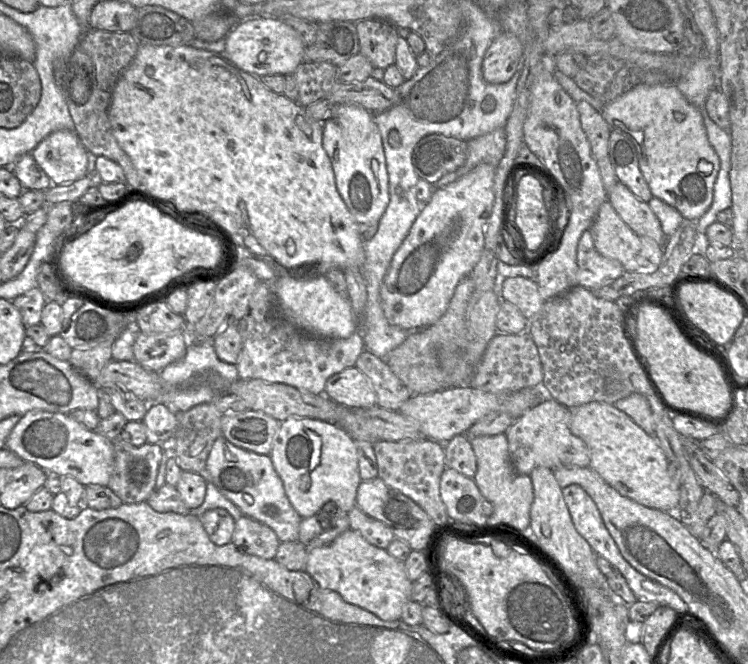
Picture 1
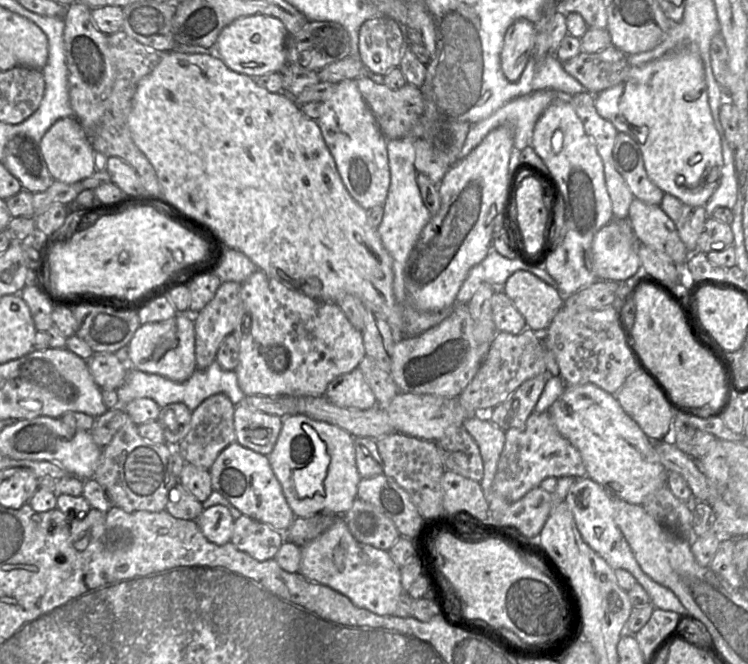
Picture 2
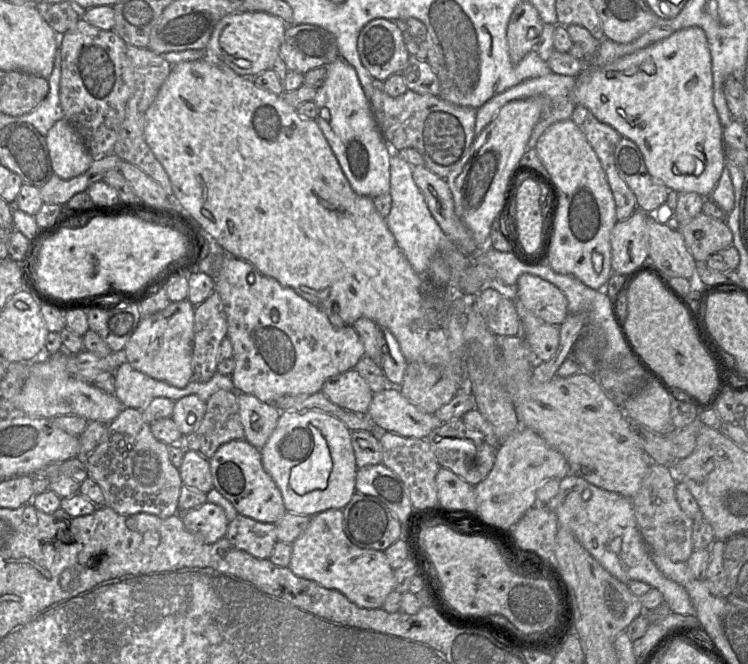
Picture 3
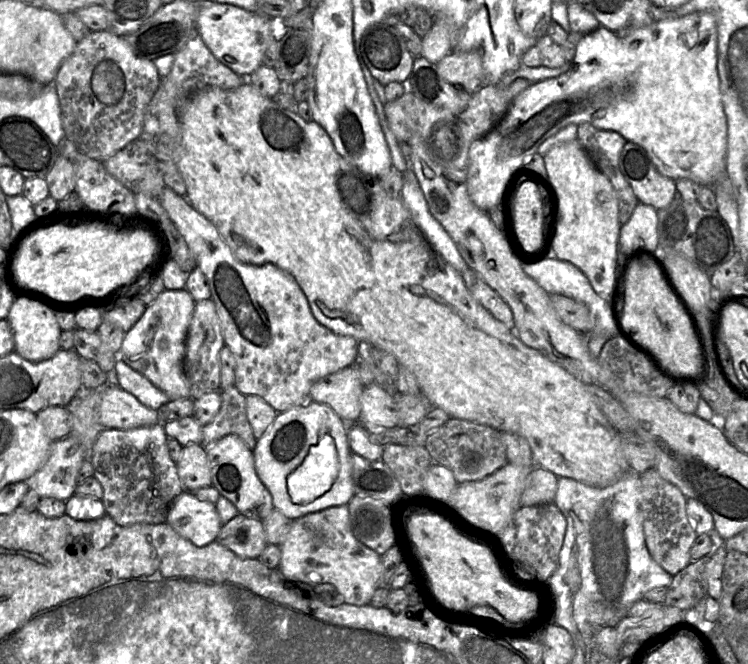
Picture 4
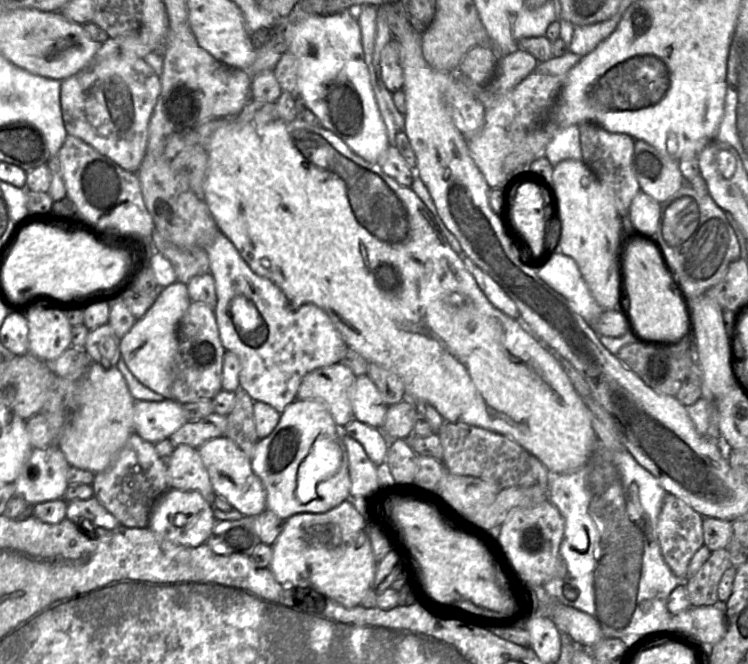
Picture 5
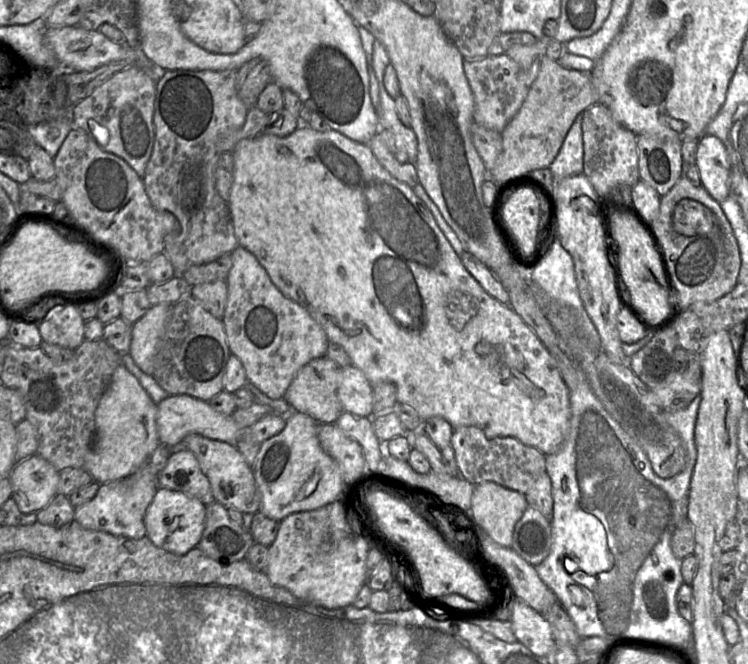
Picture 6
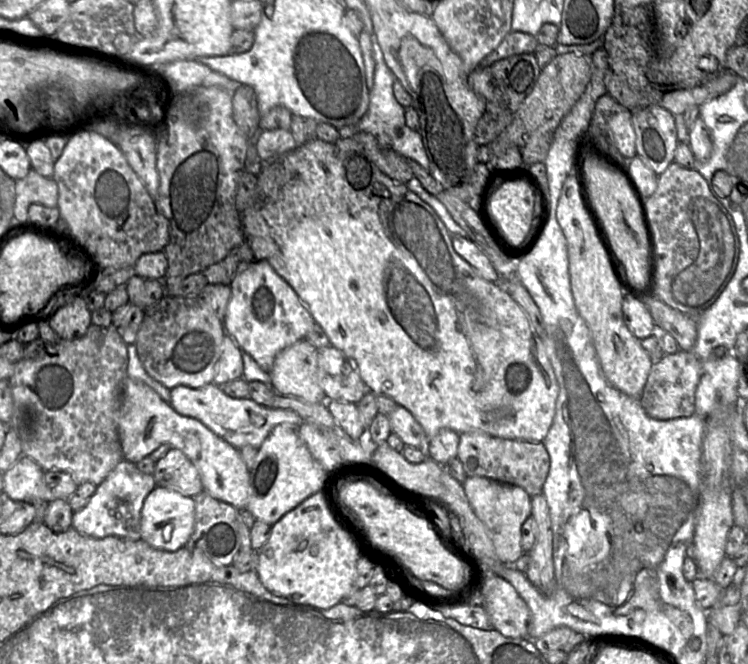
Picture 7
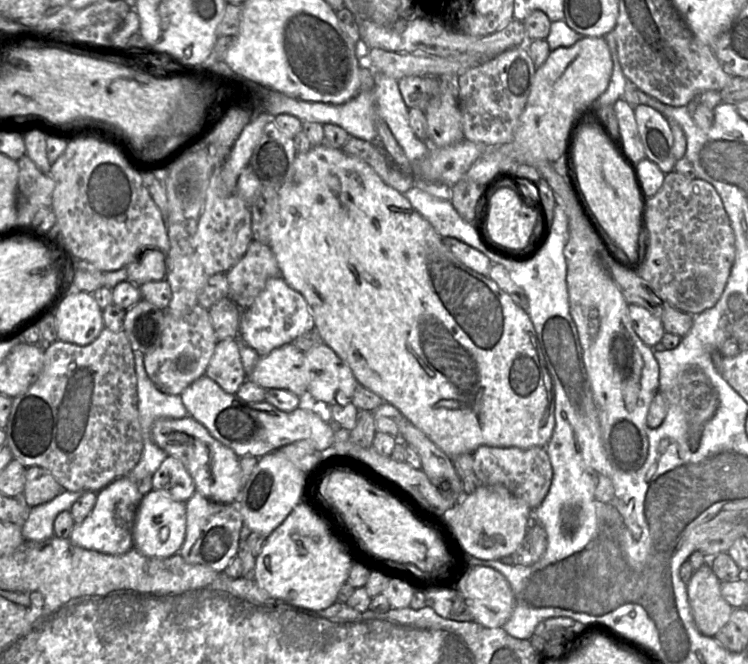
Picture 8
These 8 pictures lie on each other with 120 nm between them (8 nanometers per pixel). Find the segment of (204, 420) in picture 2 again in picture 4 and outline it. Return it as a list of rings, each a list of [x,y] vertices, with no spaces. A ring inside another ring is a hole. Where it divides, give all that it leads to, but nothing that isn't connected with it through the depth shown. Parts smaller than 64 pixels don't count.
[[[234,386],[220,389],[221,406],[214,419],[202,430],[204,447],[227,435],[237,435],[254,451],[258,439],[254,436],[246,412],[246,396]]]

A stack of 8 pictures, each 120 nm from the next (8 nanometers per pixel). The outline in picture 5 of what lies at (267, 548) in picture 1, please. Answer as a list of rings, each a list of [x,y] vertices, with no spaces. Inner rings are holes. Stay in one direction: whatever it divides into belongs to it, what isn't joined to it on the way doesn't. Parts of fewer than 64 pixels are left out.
[[[244,516],[237,521],[216,519],[206,543],[221,555],[251,555],[261,543],[255,528],[255,517]]]

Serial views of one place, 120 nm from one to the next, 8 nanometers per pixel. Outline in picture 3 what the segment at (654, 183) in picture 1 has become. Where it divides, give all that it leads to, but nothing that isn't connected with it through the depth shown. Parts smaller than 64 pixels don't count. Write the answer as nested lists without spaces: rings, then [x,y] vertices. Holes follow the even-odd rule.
[[[688,27],[674,32],[669,37],[651,44],[635,53],[620,57],[599,69],[583,69],[581,78],[576,81],[571,97],[575,104],[580,104],[591,111],[600,121],[614,128],[621,137],[632,140],[640,149],[648,172],[669,189],[677,192],[696,192],[703,197],[709,197],[716,186],[725,166],[723,148],[723,128],[717,110],[713,103],[712,63],[709,44],[705,31],[700,27]]]

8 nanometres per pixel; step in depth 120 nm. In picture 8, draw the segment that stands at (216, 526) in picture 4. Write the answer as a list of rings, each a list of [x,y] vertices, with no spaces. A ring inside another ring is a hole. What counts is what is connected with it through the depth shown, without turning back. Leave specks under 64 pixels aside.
[[[151,490],[140,502],[134,523],[134,548],[150,557],[166,558],[178,554],[186,536],[186,502],[179,501],[166,491]]]

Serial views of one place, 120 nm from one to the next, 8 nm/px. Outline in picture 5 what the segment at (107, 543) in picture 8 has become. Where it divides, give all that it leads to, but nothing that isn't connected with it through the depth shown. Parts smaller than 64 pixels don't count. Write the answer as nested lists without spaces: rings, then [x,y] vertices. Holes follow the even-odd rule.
[[[96,497],[68,501],[66,518],[77,526],[115,529],[120,522],[98,501]]]

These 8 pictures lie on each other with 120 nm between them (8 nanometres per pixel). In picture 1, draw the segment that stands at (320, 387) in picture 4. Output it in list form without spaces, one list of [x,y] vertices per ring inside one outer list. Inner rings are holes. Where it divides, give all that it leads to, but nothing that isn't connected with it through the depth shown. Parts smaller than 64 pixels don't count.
[[[355,366],[329,377],[324,395],[350,409],[366,409],[377,405],[377,395],[370,381]]]

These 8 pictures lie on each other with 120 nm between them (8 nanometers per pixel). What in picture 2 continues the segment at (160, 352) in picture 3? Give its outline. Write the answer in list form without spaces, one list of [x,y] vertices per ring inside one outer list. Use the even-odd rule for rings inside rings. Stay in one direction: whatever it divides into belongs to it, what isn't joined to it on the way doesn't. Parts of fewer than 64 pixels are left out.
[[[189,312],[176,313],[174,317],[165,321],[141,324],[127,346],[128,365],[145,373],[159,374],[174,382],[182,383],[197,369],[194,322]]]

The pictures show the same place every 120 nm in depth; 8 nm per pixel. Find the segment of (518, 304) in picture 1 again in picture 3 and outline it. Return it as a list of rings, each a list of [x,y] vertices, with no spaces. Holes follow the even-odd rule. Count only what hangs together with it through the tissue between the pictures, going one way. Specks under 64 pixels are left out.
[[[521,274],[516,282],[516,296],[527,310],[548,324],[559,326],[568,314],[562,291],[539,276]]]

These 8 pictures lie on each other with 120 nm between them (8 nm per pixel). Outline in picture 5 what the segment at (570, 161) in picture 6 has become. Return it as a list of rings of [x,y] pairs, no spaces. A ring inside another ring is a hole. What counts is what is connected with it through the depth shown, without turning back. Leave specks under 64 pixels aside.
[[[572,125],[557,134],[547,145],[544,157],[554,167],[567,159],[582,160],[579,125]]]

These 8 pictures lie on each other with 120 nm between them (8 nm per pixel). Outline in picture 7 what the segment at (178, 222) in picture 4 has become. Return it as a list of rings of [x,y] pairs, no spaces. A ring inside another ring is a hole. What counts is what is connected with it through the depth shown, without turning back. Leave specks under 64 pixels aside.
[[[265,260],[239,265],[230,288],[232,296],[225,318],[225,331],[243,353],[250,355],[264,371],[269,373],[277,355],[295,343],[305,340],[308,332],[315,326],[315,321],[294,289]]]

